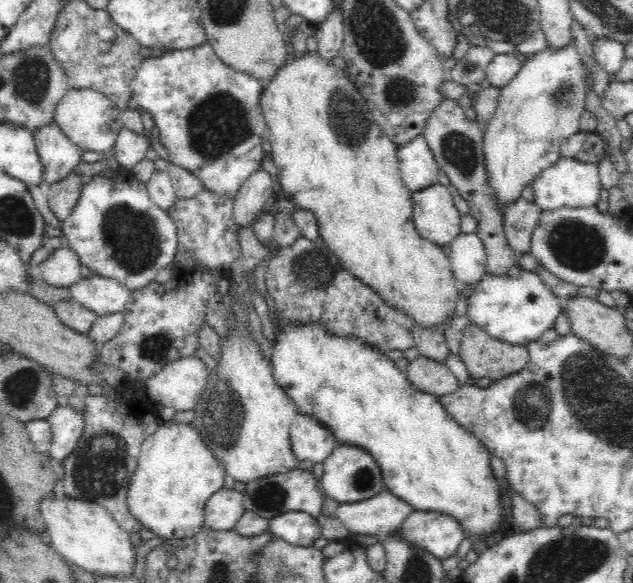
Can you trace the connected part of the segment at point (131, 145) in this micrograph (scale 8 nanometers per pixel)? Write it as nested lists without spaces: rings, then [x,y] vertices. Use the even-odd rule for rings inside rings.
[[[123,127],[118,133],[111,152],[118,166],[132,170],[137,163],[145,159],[149,142],[142,135]]]

